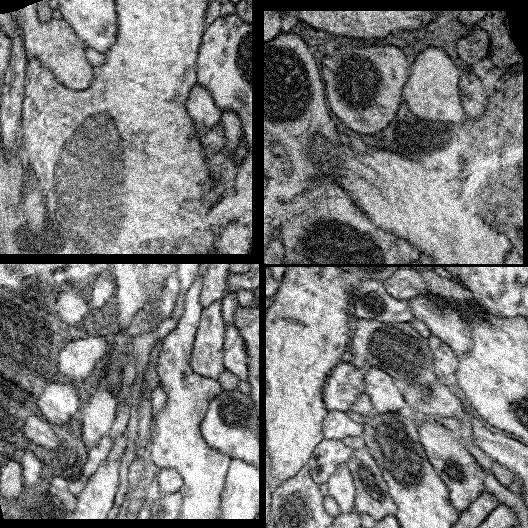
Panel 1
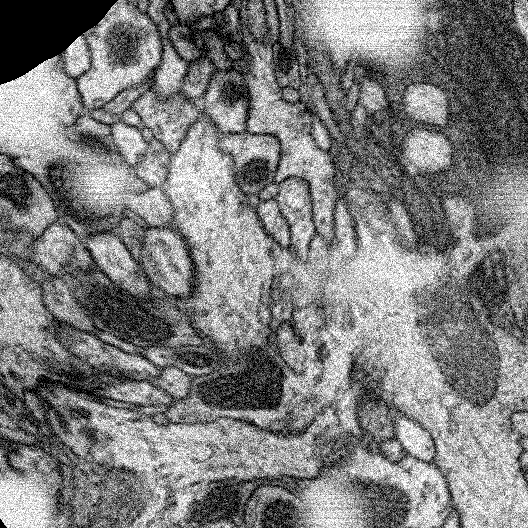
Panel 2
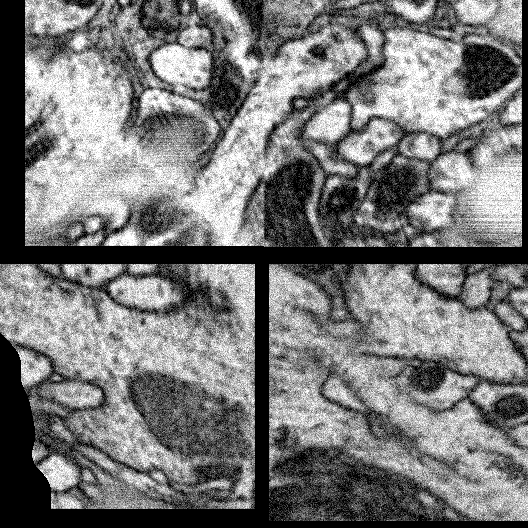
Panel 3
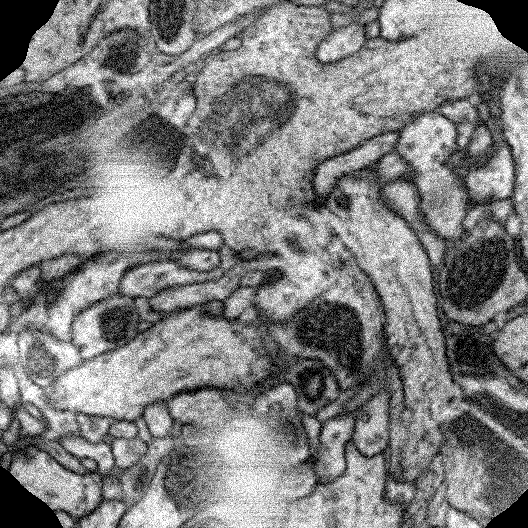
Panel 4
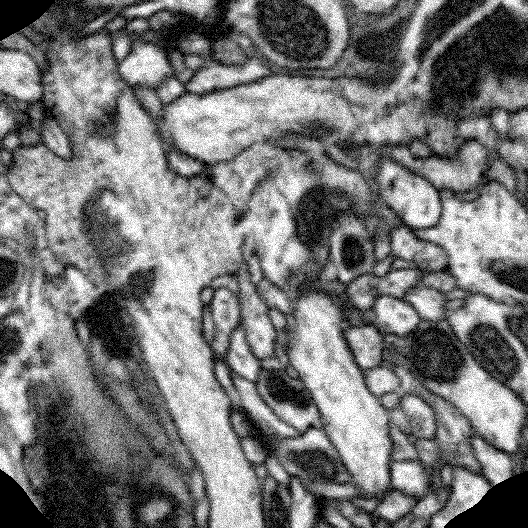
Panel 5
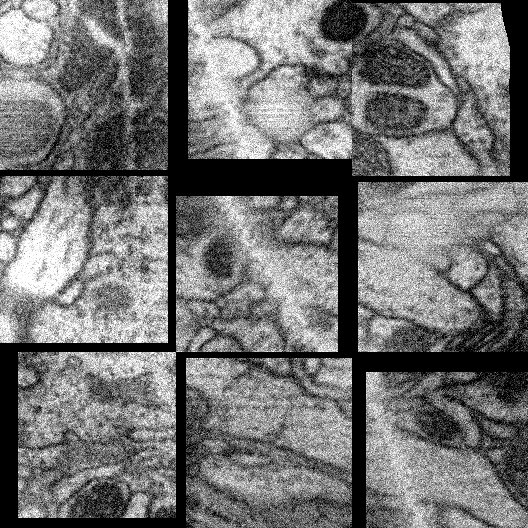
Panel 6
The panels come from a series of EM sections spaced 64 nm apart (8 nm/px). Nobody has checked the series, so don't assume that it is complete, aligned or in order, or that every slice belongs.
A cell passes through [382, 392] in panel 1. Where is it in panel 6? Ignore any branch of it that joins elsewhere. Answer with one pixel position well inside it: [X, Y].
[336, 144]

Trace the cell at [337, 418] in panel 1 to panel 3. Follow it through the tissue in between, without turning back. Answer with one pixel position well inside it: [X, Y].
[478, 290]

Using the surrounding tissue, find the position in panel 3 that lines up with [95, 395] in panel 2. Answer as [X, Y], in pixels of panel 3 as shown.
[357, 86]

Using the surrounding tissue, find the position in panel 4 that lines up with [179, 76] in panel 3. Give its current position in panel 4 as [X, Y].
[513, 334]

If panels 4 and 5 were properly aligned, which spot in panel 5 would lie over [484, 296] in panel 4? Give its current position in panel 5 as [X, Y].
[323, 25]

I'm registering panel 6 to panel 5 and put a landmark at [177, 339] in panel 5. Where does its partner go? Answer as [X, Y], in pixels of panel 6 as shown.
[256, 400]

